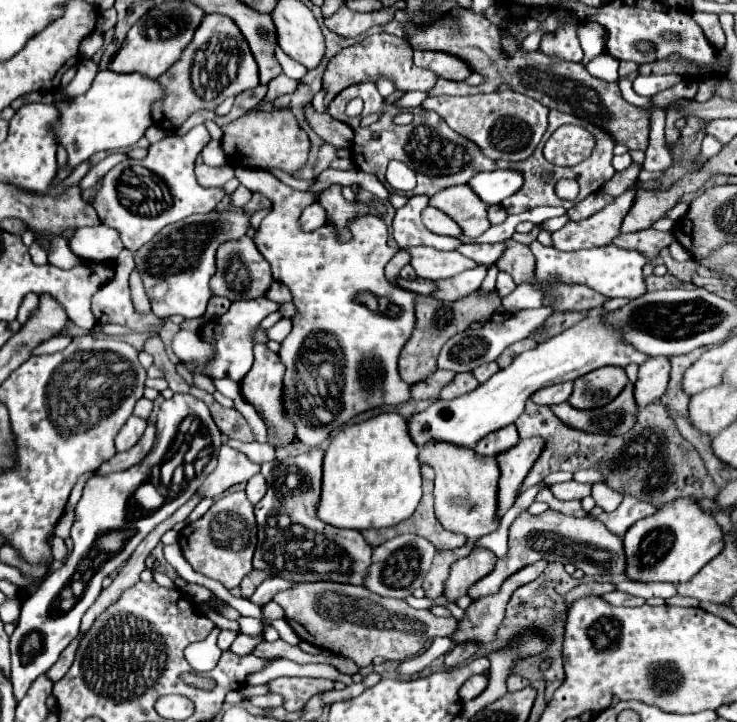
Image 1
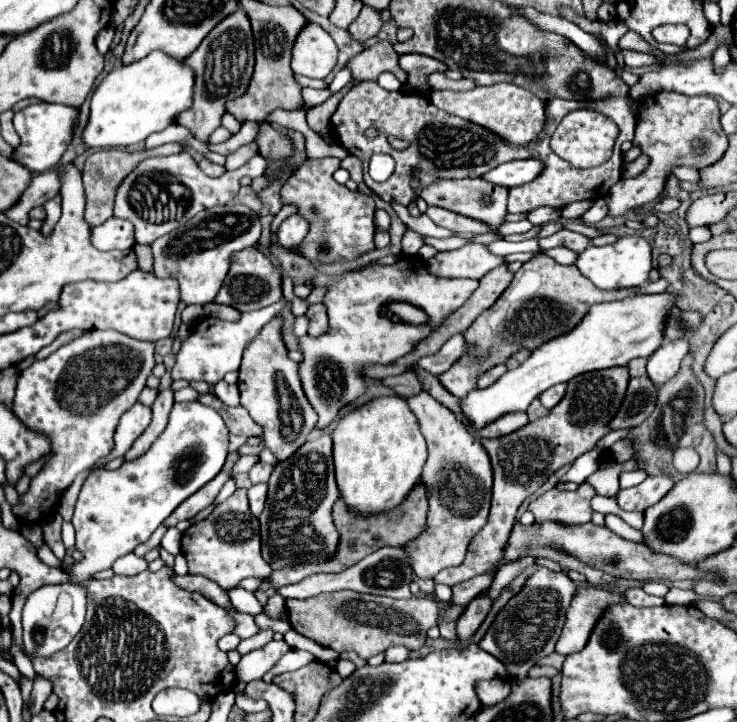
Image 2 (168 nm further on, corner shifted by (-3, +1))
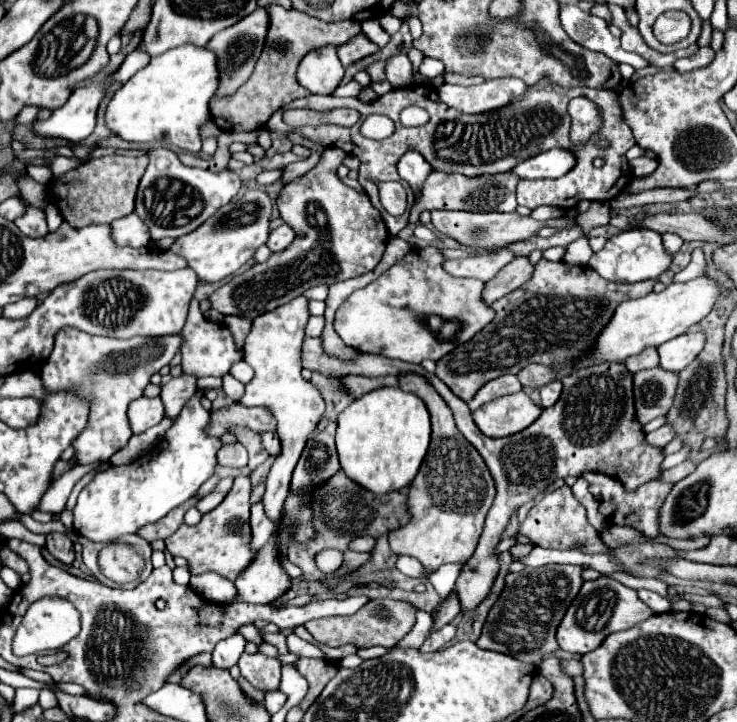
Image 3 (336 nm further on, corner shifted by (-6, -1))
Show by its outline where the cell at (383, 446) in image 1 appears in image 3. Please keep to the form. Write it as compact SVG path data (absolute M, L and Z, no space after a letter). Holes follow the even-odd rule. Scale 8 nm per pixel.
M379 387L355 399L339 415L335 443L341 467L355 483L375 493L387 493L411 483L427 453L429 437L431 421L425 403L399 387Z

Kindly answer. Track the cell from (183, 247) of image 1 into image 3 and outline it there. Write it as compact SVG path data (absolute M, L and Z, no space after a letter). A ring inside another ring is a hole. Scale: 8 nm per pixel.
M249 189L243 197L233 199L229 205L221 207L211 219L207 219L207 223L203 223L203 227L195 229L191 235L183 235L175 241L175 245L171 247L177 255L183 255L189 263L189 267L197 273L199 283L213 283L213 281L221 281L229 275L235 275L255 253L255 249L259 245L263 245L269 237L269 219L271 219L271 209L273 203L269 199L269 195L263 189Z

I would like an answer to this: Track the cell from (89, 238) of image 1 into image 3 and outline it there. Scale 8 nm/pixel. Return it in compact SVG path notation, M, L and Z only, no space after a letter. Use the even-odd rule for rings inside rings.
M131 213L123 219L117 219L115 223L111 223L111 229L115 235L115 243L119 243L119 245L145 247L151 243L149 227L135 213Z

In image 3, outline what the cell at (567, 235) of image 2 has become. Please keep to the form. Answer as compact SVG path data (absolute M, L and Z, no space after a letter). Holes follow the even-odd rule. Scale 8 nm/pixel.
M499 249L491 255L475 255L465 259L447 259L445 271L453 277L473 277L481 281L493 279L515 255L509 249Z

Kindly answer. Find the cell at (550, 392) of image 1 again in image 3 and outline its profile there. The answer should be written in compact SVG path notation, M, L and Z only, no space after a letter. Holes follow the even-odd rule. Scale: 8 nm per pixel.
M553 381L549 385L541 387L541 405L543 407L551 407L561 395L561 381Z

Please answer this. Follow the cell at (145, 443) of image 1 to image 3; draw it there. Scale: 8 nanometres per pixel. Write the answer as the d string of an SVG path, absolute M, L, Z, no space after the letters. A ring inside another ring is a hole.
M181 373L179 377L171 379L161 387L161 399L165 403L165 415L177 417L183 405L191 399L191 395L197 391L197 377Z

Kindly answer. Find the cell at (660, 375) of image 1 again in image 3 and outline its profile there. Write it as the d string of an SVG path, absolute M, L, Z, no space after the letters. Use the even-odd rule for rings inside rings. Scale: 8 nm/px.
M695 331L695 333L685 333L679 335L663 345L659 345L659 357L661 357L661 367L667 371L683 371L705 347L705 333Z

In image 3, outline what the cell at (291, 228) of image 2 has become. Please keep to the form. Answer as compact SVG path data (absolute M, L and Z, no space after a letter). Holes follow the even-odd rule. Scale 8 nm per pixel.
M281 225L281 227L277 227L277 229L273 229L273 231L269 233L269 239L267 239L265 245L267 245L273 253L277 253L277 251L283 251L293 239L295 239L295 233L291 231L291 227L289 227L289 225Z

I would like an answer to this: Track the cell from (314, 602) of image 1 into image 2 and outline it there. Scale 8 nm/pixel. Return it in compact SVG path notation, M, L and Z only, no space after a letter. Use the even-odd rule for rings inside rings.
M332 591L310 599L286 599L286 613L292 629L300 635L338 653L354 651L362 659L384 653L394 645L404 645L410 651L418 651L426 643L428 629L438 625L438 605L434 601L390 599L380 595L364 595L358 591Z

